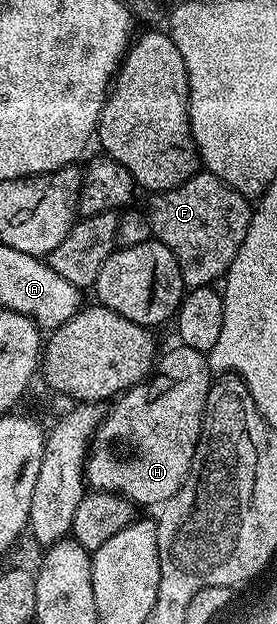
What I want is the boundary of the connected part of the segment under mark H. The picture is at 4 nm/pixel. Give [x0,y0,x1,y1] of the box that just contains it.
[85,347,213,506]

